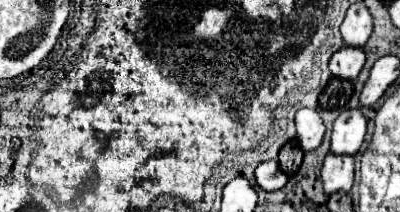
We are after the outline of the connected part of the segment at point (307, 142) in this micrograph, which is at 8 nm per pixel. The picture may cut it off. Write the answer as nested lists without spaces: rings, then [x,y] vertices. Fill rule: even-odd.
[[[303,108],[297,112],[295,128],[297,128],[297,140],[299,140],[303,152],[315,150],[321,144],[323,134],[325,134],[325,124],[323,124],[321,116],[309,108]]]

